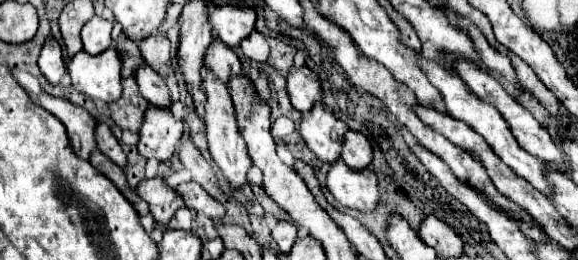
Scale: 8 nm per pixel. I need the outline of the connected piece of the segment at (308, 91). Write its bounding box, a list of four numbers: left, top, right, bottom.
[287,67,323,111]

